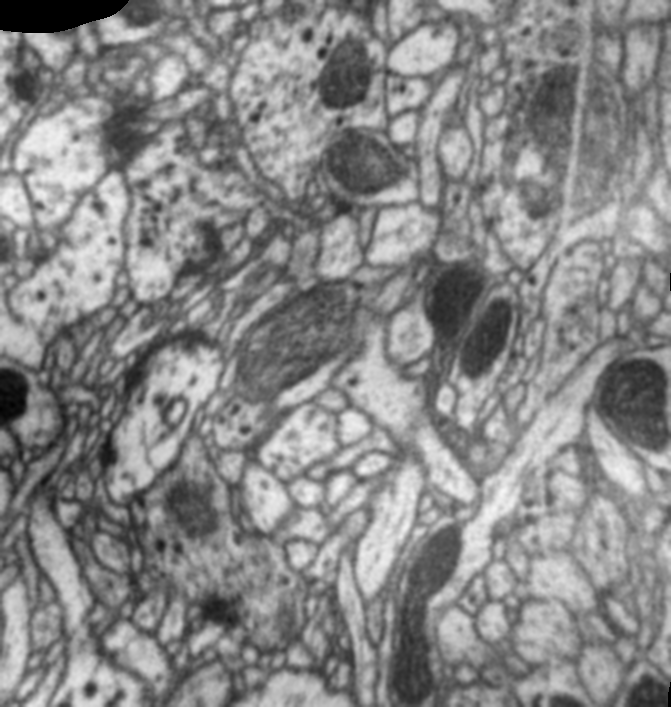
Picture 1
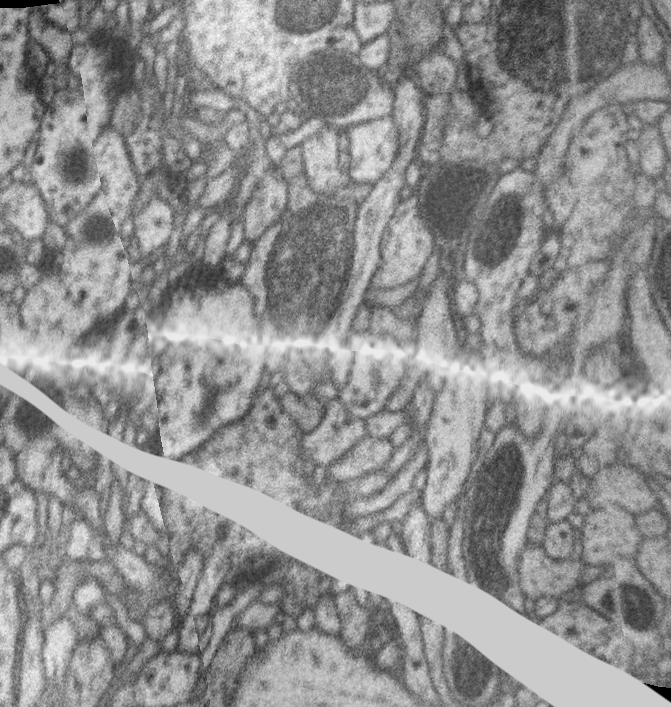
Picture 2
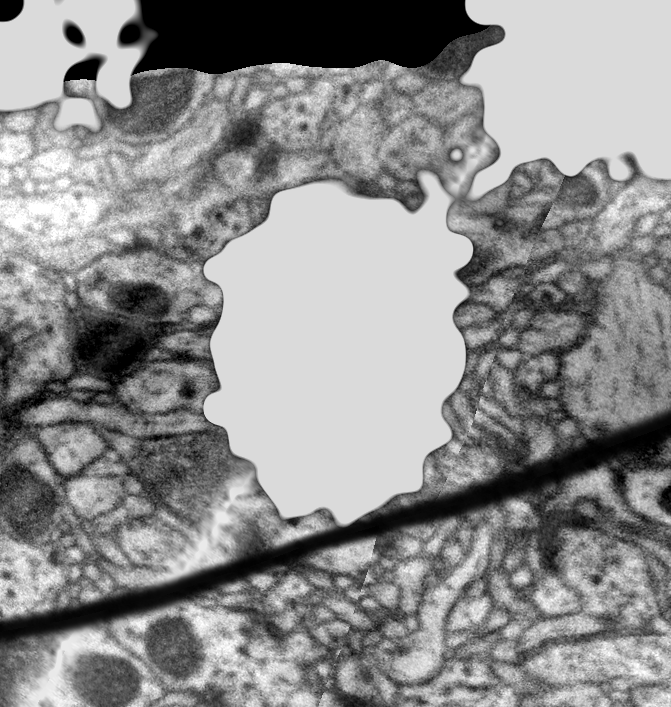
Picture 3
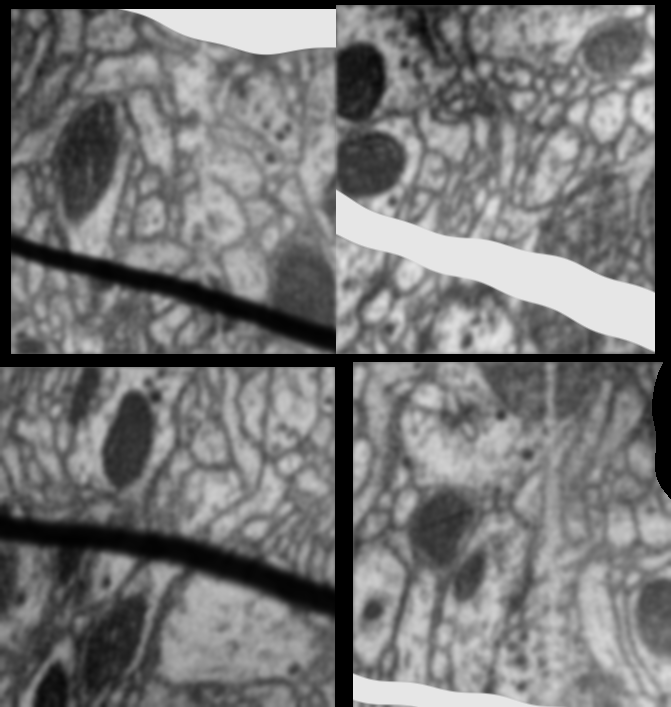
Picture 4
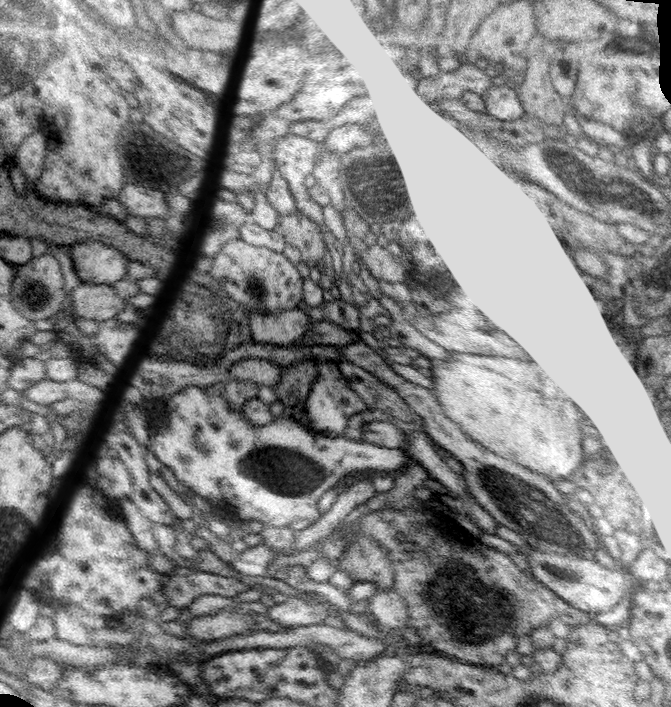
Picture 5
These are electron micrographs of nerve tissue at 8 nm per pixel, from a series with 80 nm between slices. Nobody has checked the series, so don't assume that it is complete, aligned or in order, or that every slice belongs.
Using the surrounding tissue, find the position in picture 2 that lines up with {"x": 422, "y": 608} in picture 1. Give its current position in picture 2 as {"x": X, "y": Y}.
{"x": 495, "y": 546}

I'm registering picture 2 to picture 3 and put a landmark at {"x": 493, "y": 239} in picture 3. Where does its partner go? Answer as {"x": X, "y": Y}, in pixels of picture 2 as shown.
{"x": 499, "y": 572}

